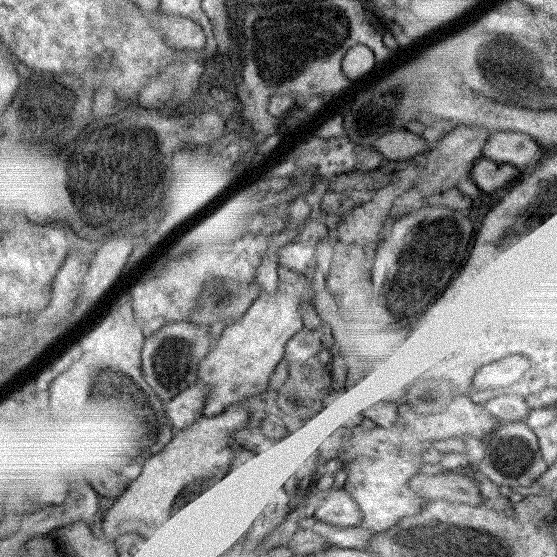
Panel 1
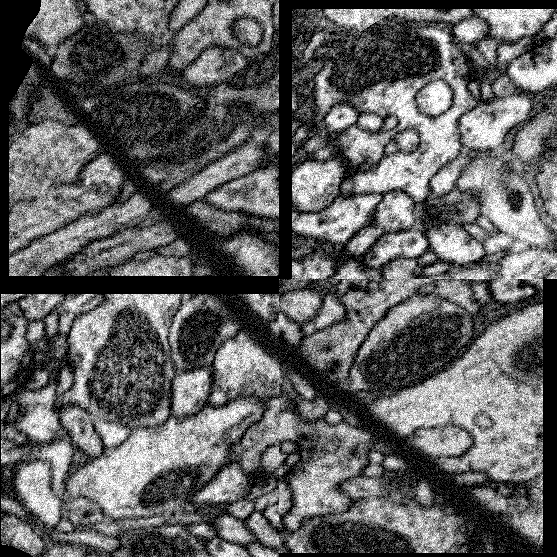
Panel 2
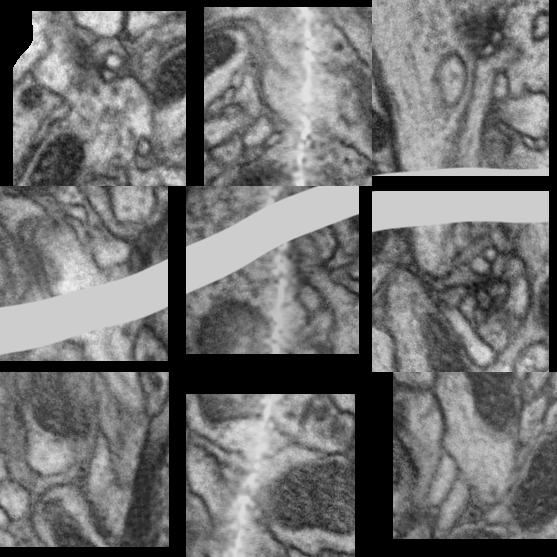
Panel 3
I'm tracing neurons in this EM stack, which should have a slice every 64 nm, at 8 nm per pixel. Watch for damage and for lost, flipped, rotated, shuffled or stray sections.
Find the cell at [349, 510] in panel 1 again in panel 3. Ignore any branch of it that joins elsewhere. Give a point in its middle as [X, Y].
[539, 357]

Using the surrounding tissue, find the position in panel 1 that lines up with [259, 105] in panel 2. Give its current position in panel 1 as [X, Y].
[206, 123]

